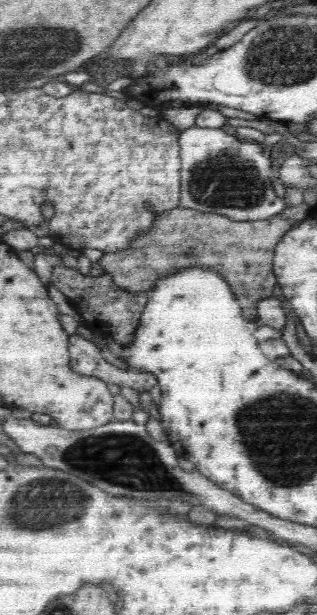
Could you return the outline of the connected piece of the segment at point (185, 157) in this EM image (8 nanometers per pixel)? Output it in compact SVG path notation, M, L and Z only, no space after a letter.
M192 128L182 131L180 154L182 198L180 206L214 213L235 222L269 220L289 206L274 192L270 180L270 158L256 144L240 142L238 136L223 129Z

